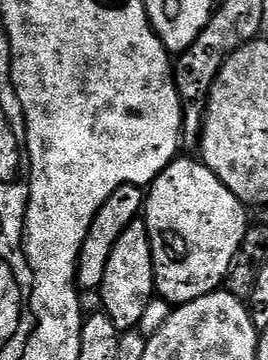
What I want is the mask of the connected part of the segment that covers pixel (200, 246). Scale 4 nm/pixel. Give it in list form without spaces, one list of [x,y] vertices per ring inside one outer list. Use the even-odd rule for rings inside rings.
[[[177,158],[162,170],[160,177],[147,189],[142,213],[152,243],[152,265],[159,299],[179,306],[217,291],[227,281],[228,272],[250,227],[250,219],[244,212],[247,211],[240,199],[199,159]]]

